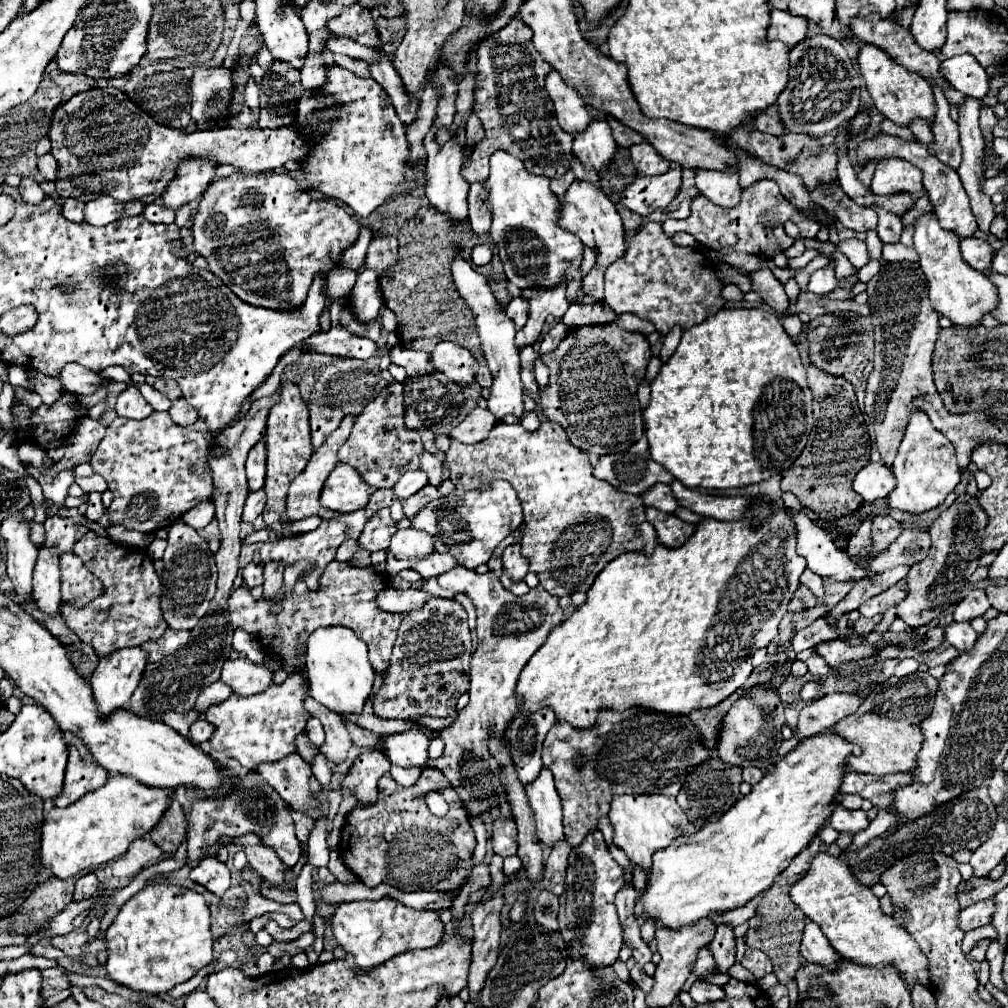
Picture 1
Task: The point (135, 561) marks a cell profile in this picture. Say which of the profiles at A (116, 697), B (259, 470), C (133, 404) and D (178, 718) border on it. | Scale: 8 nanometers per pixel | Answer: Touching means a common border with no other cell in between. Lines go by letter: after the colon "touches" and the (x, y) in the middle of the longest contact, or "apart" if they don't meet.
A: touches (119, 649)
B: apart
C: apart
D: apart

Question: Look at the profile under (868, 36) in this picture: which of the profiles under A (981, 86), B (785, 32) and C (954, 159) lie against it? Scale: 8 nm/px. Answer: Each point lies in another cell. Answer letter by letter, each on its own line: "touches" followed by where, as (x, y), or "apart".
A: touches (942, 74)
B: apart
C: touches (941, 92)

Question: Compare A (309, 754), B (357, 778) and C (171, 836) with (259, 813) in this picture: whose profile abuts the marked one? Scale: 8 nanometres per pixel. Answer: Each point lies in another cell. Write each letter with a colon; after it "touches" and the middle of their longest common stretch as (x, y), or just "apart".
A: apart
B: apart
C: touches (186, 827)

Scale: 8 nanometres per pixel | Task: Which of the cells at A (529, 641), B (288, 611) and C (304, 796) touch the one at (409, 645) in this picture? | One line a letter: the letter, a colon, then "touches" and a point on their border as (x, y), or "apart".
A: touches (469, 671)
B: touches (393, 645)
C: apart

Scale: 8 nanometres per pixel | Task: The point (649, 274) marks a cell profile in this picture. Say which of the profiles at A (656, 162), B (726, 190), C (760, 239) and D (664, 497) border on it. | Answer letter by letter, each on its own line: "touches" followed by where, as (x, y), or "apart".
A: apart
B: apart
C: touches (664, 230)
D: apart

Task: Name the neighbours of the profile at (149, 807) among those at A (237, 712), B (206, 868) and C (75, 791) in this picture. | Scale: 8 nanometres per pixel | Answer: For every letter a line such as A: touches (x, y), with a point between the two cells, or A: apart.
A: apart
B: apart
C: touches (82, 796)

